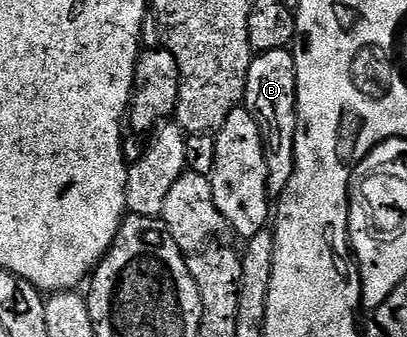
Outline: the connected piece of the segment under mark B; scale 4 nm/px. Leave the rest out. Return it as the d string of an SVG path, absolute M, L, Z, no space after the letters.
M288 49L257 54L247 73L245 108L258 122L264 139L264 158L267 165L267 193L271 200L279 200L289 185L296 160L294 139L296 138L297 79L295 54Z

